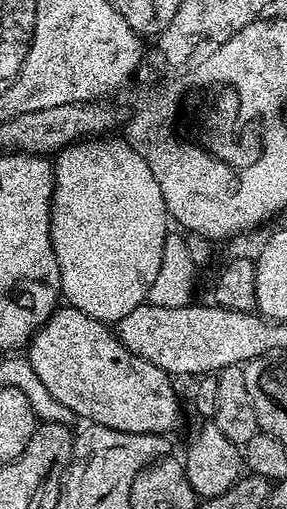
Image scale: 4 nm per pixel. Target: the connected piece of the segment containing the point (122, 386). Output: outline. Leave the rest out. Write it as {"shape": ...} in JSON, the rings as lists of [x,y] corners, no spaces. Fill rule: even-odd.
{"shape":[[[55,308],[48,322],[44,322],[28,345],[28,359],[36,378],[44,382],[44,390],[48,390],[56,402],[63,404],[75,417],[79,416],[82,422],[108,426],[121,432],[173,433],[173,428],[182,420],[182,404],[174,393],[175,381],[170,373],[132,354],[132,350],[125,348],[117,335],[106,328],[109,327],[103,321],[84,314],[78,308]]]}

